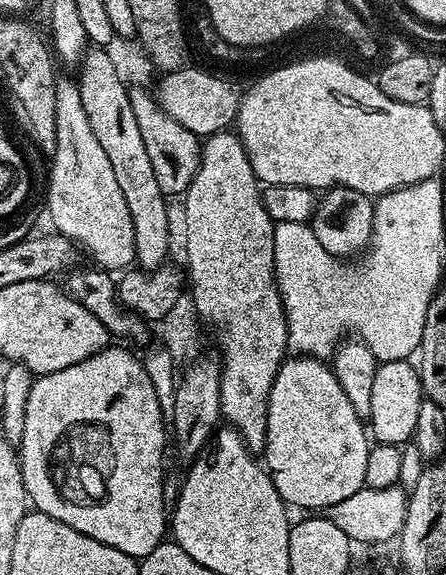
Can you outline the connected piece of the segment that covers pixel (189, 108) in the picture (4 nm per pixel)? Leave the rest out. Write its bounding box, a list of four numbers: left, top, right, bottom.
[156,65,241,137]

